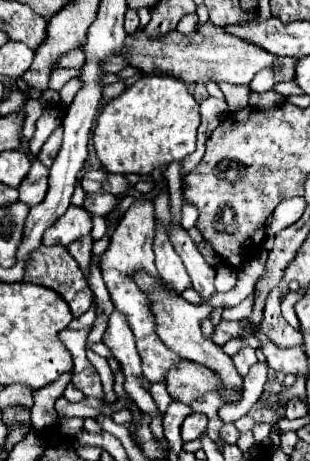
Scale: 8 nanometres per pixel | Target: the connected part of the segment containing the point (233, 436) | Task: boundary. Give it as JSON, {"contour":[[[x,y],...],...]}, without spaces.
{"contour":[[[221,425],[221,429],[219,429],[219,437],[221,437],[223,443],[227,443],[227,445],[235,445],[237,439],[239,439],[239,431],[237,431],[233,425]]]}

